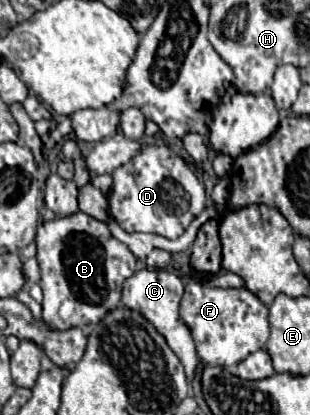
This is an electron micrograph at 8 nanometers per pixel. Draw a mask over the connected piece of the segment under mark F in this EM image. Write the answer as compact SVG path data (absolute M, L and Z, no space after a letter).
M195 282L185 284L181 318L193 334L197 354L211 366L235 366L251 352L265 348L269 338L267 306L245 288L207 288Z

